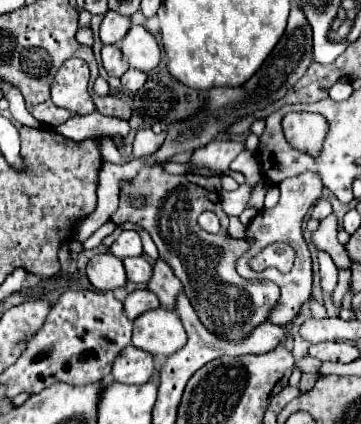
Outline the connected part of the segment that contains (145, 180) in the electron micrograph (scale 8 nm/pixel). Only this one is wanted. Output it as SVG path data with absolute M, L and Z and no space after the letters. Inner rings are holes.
M161 166L141 168L137 178L125 186L117 212L111 216L115 224L133 222L147 230L153 242L159 248L159 256L173 268L175 276L183 282L185 294L191 300L199 320L219 338L241 342L245 340L259 324L269 320L271 310L277 306L281 290L273 282L265 280L245 280L237 274L237 260L251 248L251 240L245 238L231 238L227 234L229 218L221 208L219 196L207 192L205 188L189 182L185 176L169 176L161 170ZM129 188L139 188L135 194L143 196L143 206L131 206ZM203 210L213 210L221 218L221 226L225 234L205 234L199 224L197 216Z

